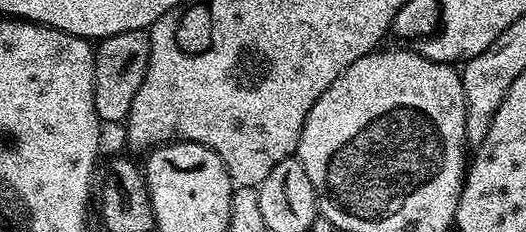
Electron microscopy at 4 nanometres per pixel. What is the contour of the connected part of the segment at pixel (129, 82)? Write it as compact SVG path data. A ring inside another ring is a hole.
M144 29L124 31L111 37L101 38L97 42L94 51L94 98L99 121L125 122L128 111L132 107L132 99L136 99L136 91L140 91L140 83L144 83L149 54L150 35Z

